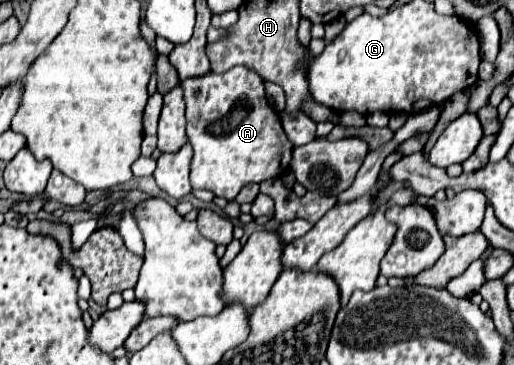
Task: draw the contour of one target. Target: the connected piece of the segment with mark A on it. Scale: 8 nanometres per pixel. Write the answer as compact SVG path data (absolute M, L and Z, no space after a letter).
M236 66L222 74L206 72L202 78L186 78L180 86L186 100L186 136L194 148L190 170L194 190L212 190L220 198L234 200L246 184L282 176L288 170L294 146L266 100L258 72Z

